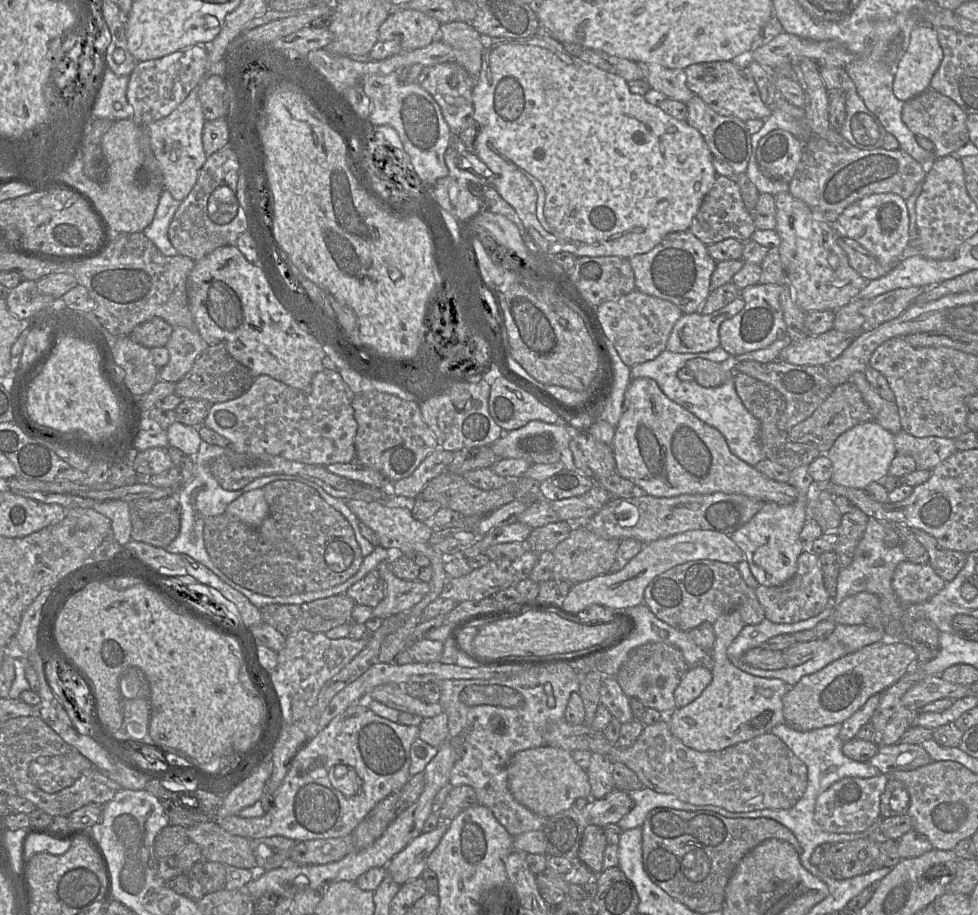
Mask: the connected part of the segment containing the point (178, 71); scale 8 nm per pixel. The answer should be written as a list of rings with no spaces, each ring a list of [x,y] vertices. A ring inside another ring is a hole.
[[[201,45],[179,50],[162,58],[138,62],[127,87],[127,100],[133,107],[131,120],[140,125],[160,120],[172,113],[190,91],[206,78],[208,53]]]

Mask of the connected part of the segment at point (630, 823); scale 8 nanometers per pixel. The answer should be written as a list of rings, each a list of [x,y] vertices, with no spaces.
[[[644,787],[641,790],[625,791],[634,803],[632,810],[626,814],[617,825],[623,830],[641,827],[648,813],[659,807],[673,808],[685,811],[710,810],[699,805],[680,801],[673,794],[658,793]]]

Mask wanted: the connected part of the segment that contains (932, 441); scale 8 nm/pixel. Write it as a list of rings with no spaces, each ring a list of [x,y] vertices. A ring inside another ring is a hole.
[[[903,430],[895,435],[895,448],[897,454],[911,456],[918,470],[932,470],[957,451],[954,439],[914,437]]]

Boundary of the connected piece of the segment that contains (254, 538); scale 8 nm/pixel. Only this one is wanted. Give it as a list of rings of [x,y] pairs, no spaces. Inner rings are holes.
[[[280,480],[268,483],[262,489],[269,514],[258,528],[251,528],[226,512],[205,519],[205,548],[212,562],[228,578],[256,593],[278,597],[329,589],[346,582],[358,572],[364,556],[352,526],[314,488],[298,481]],[[282,538],[295,546],[299,553],[297,558],[289,557],[276,548],[276,543]]]

